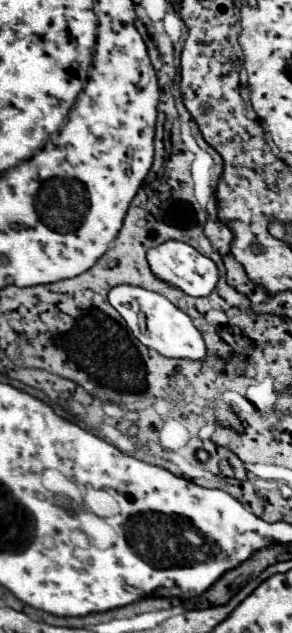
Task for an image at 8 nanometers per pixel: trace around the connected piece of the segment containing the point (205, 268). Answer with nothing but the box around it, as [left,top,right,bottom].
[146,240,218,297]

